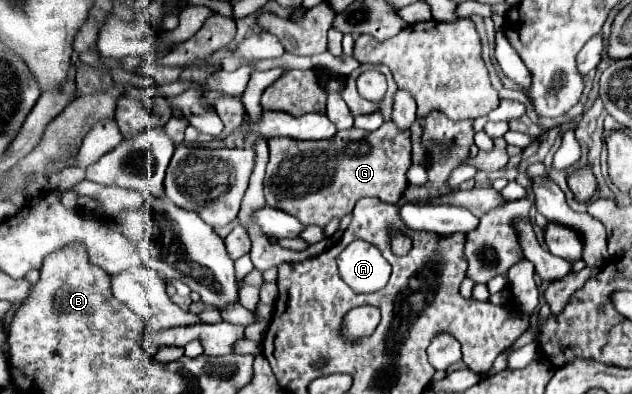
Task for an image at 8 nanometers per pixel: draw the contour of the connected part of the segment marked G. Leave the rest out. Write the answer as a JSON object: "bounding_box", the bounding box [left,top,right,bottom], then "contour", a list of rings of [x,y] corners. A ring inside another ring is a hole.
{"bounding_box":[264,122,412,226],"contour":[[[384,122],[378,130],[366,132],[348,128],[336,132],[328,140],[292,140],[270,138],[270,162],[264,176],[266,204],[294,218],[302,224],[326,226],[334,216],[352,212],[360,198],[378,198],[382,202],[398,202],[406,192],[406,172],[412,166],[410,134],[398,132],[394,122]]]}

